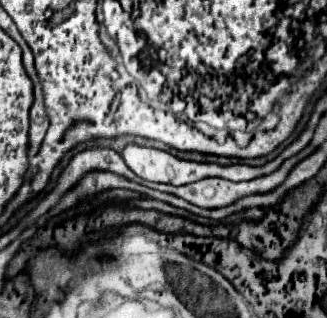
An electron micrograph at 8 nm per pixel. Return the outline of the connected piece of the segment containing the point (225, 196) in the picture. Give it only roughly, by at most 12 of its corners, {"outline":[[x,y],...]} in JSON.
{"outline":[[280,165],[270,175],[242,183],[206,177],[182,187],[150,187],[214,209],[242,195],[270,191],[290,169]]}

